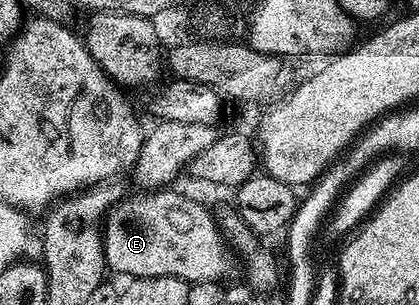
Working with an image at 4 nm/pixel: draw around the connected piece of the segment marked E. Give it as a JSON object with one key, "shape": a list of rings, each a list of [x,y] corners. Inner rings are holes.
{"shape":[[[174,188],[134,192],[131,198],[123,197],[110,207],[101,231],[107,267],[126,274],[127,279],[168,276],[189,283],[222,282],[234,266],[215,215],[210,215],[200,203],[177,194]]]}

